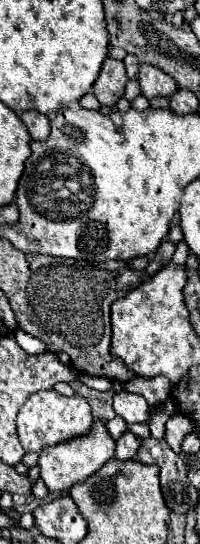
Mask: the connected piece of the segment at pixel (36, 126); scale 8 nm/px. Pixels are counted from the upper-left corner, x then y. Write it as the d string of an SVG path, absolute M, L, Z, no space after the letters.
M24 111L24 113L20 115L20 119L22 119L24 125L28 127L32 139L36 139L36 141L48 139L48 135L50 135L50 121L48 121L46 115L42 115L42 113L38 113L38 111Z

